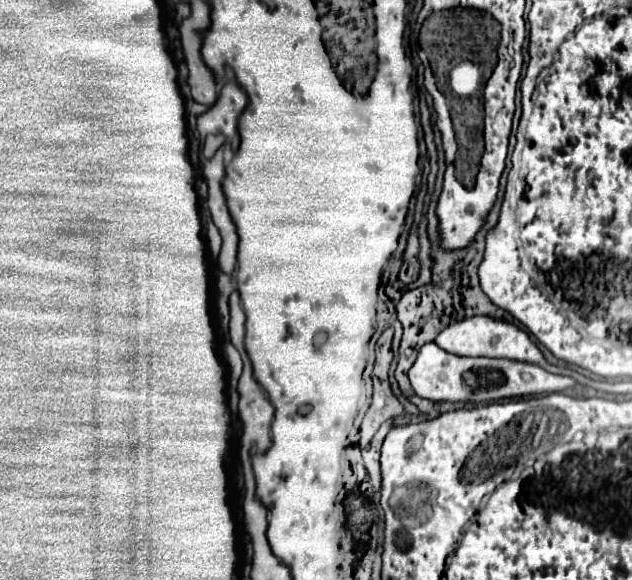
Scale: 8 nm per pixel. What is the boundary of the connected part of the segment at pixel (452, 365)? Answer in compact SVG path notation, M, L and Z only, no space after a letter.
M426 343L416 363L408 371L410 385L414 393L422 399L428 399L432 403L488 403L498 399L516 399L516 397L534 397L534 395L546 395L546 393L560 393L576 385L572 377L552 375L542 367L530 365L530 363L512 363L504 359L460 359L454 355L448 355L446 351L440 351L434 343Z

